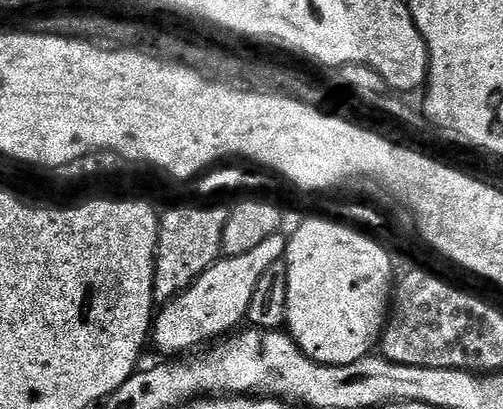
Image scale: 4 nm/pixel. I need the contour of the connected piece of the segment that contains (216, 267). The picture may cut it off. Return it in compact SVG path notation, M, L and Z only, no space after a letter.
M279 233L269 236L264 243L256 245L252 251L242 256L221 257L211 268L203 270L196 281L191 282L172 301L163 303L161 310L164 311L155 315L150 331L151 345L156 345L164 356L180 356L183 350L195 351L200 348L195 346L211 338L223 339L229 332L235 331L235 326L248 317L250 300L260 277L266 273L266 268L270 268L270 264L278 264L287 253L288 238Z

